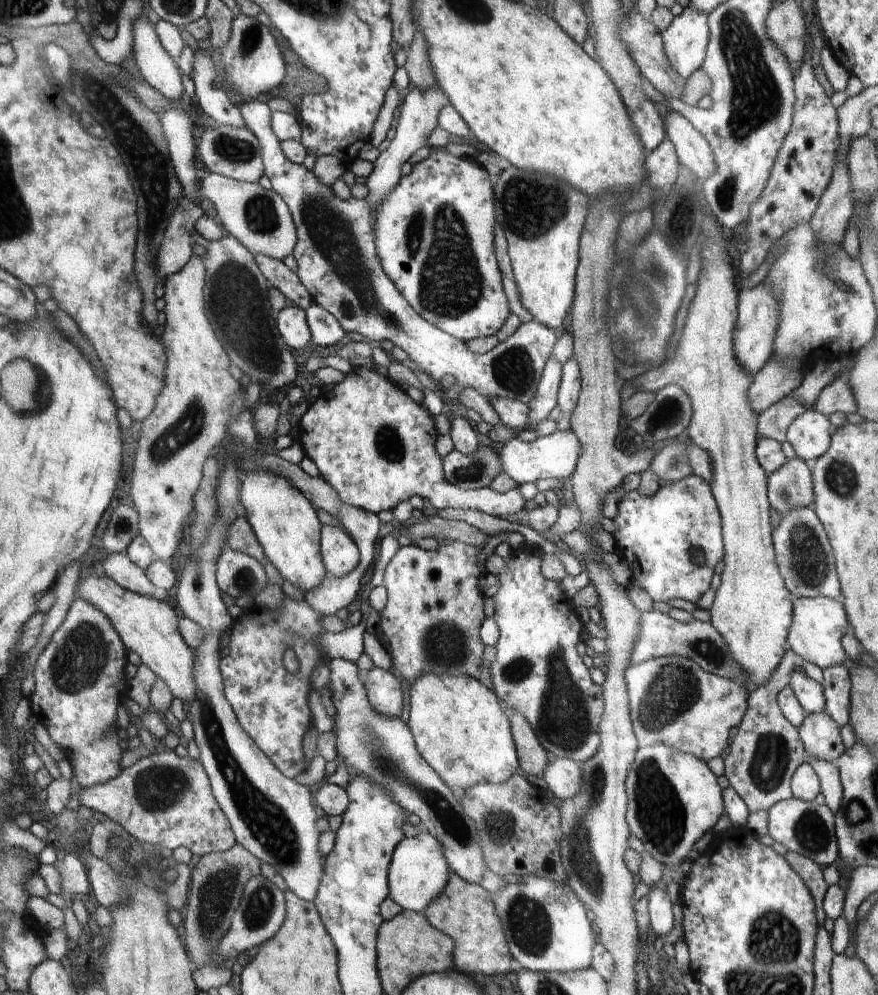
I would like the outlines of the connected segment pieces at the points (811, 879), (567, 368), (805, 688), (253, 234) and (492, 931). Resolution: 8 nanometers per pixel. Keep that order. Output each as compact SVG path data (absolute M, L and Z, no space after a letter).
M788 851L784 856L787 864L790 864L790 867L804 880L806 886L808 886L816 906L815 910L816 914L818 914L818 920L822 920L820 926L824 927L827 917L822 909L822 904L828 886L824 882L821 866L813 862L810 858L791 851Z
M568 360L561 369L561 384L557 393L560 418L556 421L558 431L570 431L571 419L581 392L581 375L576 360Z
M801 668L790 674L789 686L806 714L826 710L825 694L821 684L807 676Z
M206 171L202 178L202 197L209 198L215 204L223 227L255 257L256 254L264 254L283 260L284 256L290 255L296 245L295 225L287 203L272 189L266 190L259 183L248 183L233 180L231 177L219 173Z
M452 873L444 891L423 912L430 925L452 937L456 942L453 962L454 968L460 973L490 976L502 975L512 970L509 944L506 944L505 932L500 932L503 926L500 926L501 920L497 912L494 912L494 908L490 894L482 886L470 883L457 873Z

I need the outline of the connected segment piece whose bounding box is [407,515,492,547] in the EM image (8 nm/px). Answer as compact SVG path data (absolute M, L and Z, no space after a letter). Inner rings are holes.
M438 515L411 526L407 536L413 544L420 538L430 537L439 542L462 542L472 547L484 547L492 537L462 521L444 520Z

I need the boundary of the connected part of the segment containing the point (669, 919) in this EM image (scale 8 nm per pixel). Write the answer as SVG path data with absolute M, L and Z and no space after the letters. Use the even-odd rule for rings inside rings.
M652 885L648 894L648 913L650 914L650 928L662 938L666 938L673 927L673 904L666 889Z

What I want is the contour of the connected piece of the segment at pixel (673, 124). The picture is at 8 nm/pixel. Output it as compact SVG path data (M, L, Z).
M665 106L660 109L667 138L676 148L679 163L692 170L700 180L712 175L714 156L700 132L678 112L667 111Z

